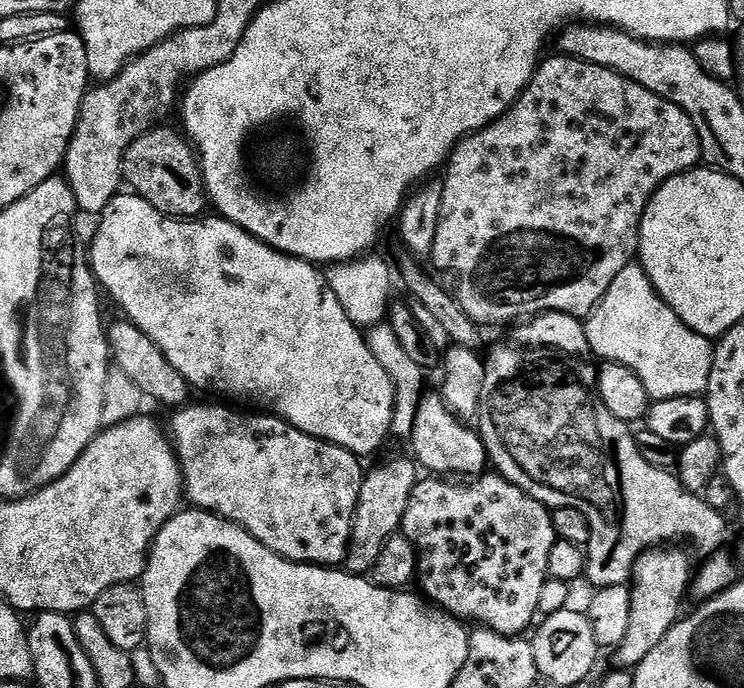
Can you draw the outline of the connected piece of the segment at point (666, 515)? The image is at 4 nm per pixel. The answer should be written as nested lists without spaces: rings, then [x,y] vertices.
[[[511,346],[512,348],[496,348],[493,350],[489,356],[485,355],[483,357],[484,361],[484,377],[482,378],[482,394],[480,395],[480,407],[478,409],[478,421],[480,420],[480,424],[478,423],[478,431],[480,437],[484,440],[484,445],[486,446],[486,450],[488,451],[488,459],[490,461],[491,467],[495,469],[499,475],[505,476],[507,480],[511,482],[514,486],[518,486],[527,496],[530,498],[534,498],[539,504],[544,505],[545,508],[549,510],[555,510],[558,508],[573,508],[574,510],[578,510],[584,515],[585,518],[588,519],[588,542],[586,548],[586,580],[588,578],[589,582],[592,583],[591,587],[593,589],[597,588],[605,588],[606,586],[618,586],[619,584],[628,584],[632,578],[632,567],[636,564],[636,559],[642,555],[644,552],[650,551],[652,548],[658,548],[661,546],[672,546],[675,545],[677,542],[684,542],[680,540],[689,540],[690,543],[693,544],[694,547],[697,548],[698,551],[704,552],[703,554],[711,554],[714,552],[719,552],[721,549],[725,547],[724,543],[728,540],[728,524],[724,521],[725,513],[718,509],[714,509],[713,506],[707,504],[704,501],[703,495],[688,492],[683,486],[682,482],[680,481],[679,475],[673,474],[672,476],[668,473],[669,469],[667,467],[652,464],[648,461],[648,459],[644,456],[643,450],[640,448],[637,437],[634,435],[632,436],[633,429],[629,427],[629,425],[623,424],[621,420],[618,418],[614,418],[614,414],[610,414],[610,410],[606,410],[606,406],[600,401],[599,395],[597,395],[596,391],[598,388],[598,372],[597,369],[594,367],[591,368],[588,364],[583,364],[583,359],[580,358],[569,358],[563,354],[557,354],[555,351],[549,350],[547,348],[530,348],[527,346]]]

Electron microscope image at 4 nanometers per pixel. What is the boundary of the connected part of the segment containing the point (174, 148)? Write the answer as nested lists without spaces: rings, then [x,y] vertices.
[[[153,127],[150,132],[143,132],[126,150],[122,165],[122,180],[128,184],[135,195],[142,197],[154,210],[158,210],[163,216],[173,218],[196,218],[199,212],[206,208],[206,193],[204,190],[204,177],[200,171],[199,159],[189,141],[179,131],[172,128]]]

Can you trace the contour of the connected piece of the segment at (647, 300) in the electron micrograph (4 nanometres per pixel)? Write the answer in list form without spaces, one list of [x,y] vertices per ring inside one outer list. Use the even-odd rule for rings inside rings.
[[[629,262],[622,270],[622,274],[614,278],[610,290],[606,290],[596,309],[588,313],[583,326],[584,339],[590,352],[592,348],[594,355],[601,356],[601,361],[621,364],[634,370],[634,374],[642,378],[642,386],[646,386],[653,401],[707,393],[712,369],[713,341],[690,330],[690,326],[686,326],[686,322],[682,322],[682,318],[674,314],[672,307],[657,294],[655,286],[639,263]]]

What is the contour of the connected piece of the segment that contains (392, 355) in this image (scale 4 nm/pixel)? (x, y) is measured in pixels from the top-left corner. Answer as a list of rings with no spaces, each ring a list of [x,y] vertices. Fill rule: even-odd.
[[[365,254],[354,260],[331,265],[326,272],[326,287],[331,292],[332,297],[340,303],[342,310],[350,318],[350,322],[367,330],[366,339],[370,354],[374,354],[374,358],[378,358],[378,366],[382,366],[382,370],[386,370],[386,374],[390,374],[392,384],[396,388],[391,435],[408,438],[412,435],[414,417],[418,414],[420,399],[426,390],[424,388],[426,372],[425,369],[418,366],[418,362],[413,362],[402,351],[402,346],[399,345],[398,338],[394,335],[391,323],[376,324],[383,316],[385,319],[386,305],[389,303],[388,291],[392,288],[394,272],[388,269],[388,264],[382,257],[372,255],[376,254]],[[371,324],[376,325],[369,330],[368,327]]]

